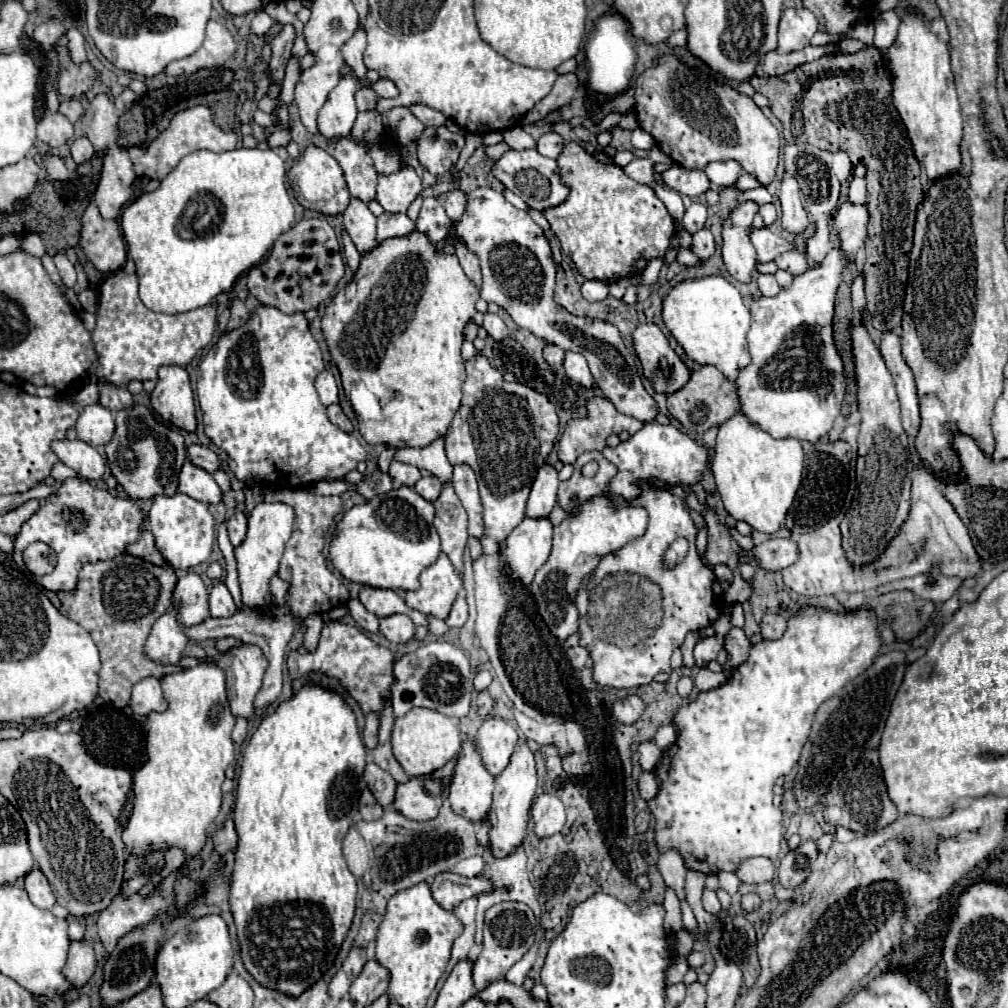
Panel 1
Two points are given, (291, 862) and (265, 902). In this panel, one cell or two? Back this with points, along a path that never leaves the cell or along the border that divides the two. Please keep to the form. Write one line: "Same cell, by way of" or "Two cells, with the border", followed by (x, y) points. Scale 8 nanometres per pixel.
Same cell, by way of (279, 881)

